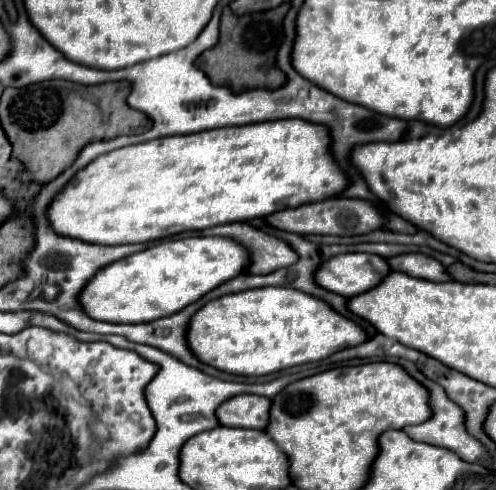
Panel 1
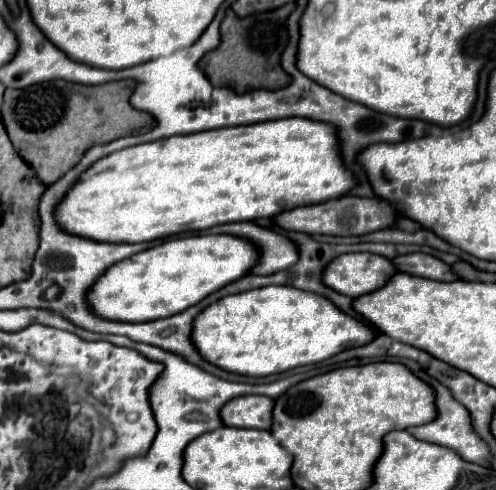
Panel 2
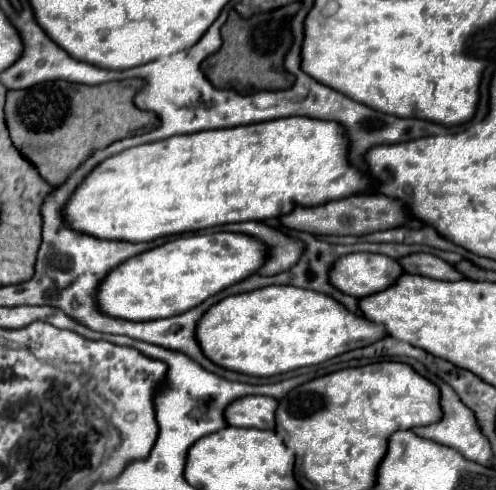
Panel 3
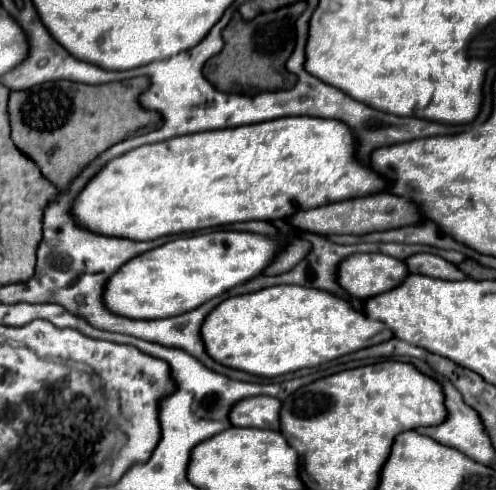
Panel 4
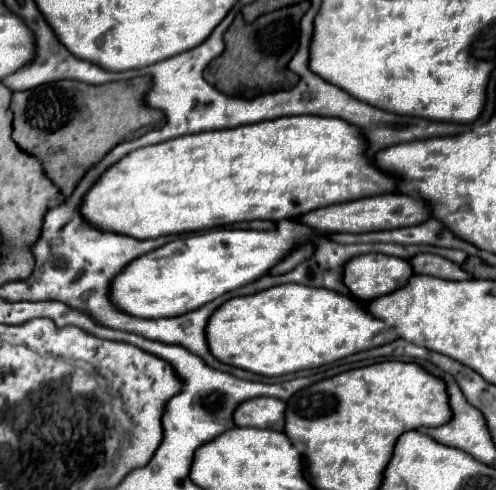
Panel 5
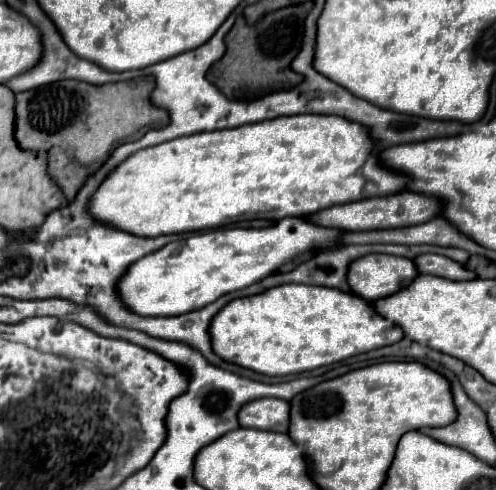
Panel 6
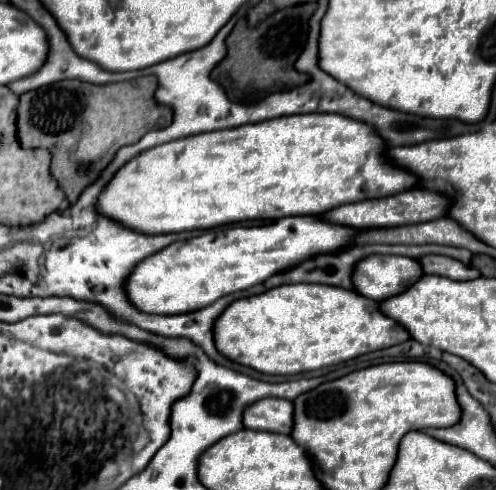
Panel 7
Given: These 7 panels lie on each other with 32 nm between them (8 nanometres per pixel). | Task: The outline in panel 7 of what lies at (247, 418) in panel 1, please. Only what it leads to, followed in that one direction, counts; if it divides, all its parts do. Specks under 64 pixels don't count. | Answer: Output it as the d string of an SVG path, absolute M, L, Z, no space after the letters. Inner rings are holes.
M262 398L244 410L244 426L252 430L270 430L290 434L292 430L292 402L282 398Z

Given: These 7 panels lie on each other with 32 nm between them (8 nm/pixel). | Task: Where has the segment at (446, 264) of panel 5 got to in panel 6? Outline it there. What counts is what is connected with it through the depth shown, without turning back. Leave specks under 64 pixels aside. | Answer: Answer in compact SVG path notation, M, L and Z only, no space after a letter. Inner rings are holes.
M422 254L422 256L416 256L414 262L416 262L416 268L420 274L432 274L432 276L448 278L448 280L472 280L472 278L476 278L474 272L466 270L462 264L458 264L446 256Z

